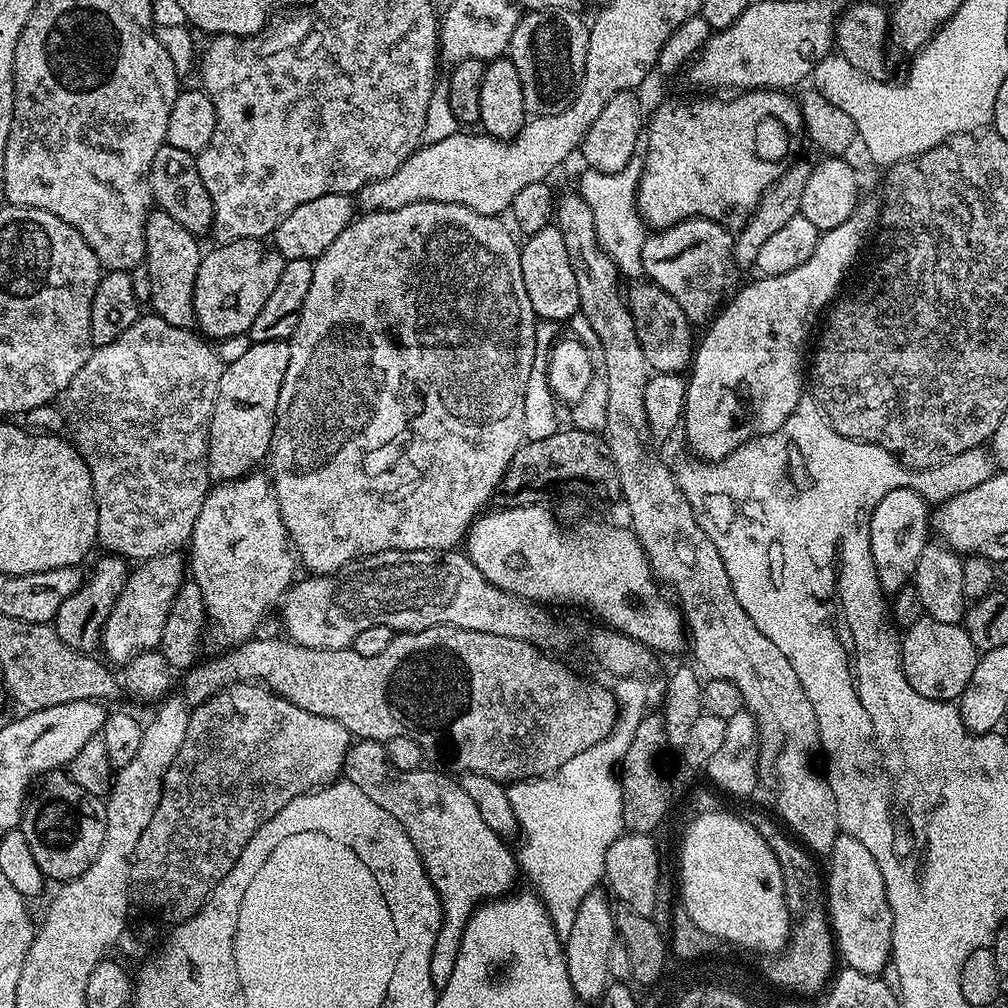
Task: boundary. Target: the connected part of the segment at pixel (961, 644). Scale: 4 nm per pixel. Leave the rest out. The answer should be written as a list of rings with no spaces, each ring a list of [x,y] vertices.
[[[923,615],[903,635],[904,640],[902,636],[899,641],[900,661],[906,682],[910,682],[910,686],[922,694],[922,698],[959,701],[978,659],[974,642],[970,642],[970,634],[966,634],[963,623],[938,622]]]

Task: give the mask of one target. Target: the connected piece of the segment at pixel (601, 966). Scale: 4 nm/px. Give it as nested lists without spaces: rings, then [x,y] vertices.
[[[594,890],[582,898],[578,906],[578,916],[574,918],[574,930],[566,937],[564,958],[568,961],[568,973],[572,989],[576,991],[577,1001],[599,1001],[610,983],[608,963],[610,946],[618,942],[616,935],[616,918],[613,905],[608,905],[609,897],[603,896],[600,890]]]

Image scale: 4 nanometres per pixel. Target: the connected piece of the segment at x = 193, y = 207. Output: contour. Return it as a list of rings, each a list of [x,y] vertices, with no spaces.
[[[165,142],[158,154],[154,154],[154,166],[150,166],[150,190],[159,211],[170,214],[174,222],[181,224],[193,236],[203,238],[211,233],[214,218],[212,196],[206,190],[206,182],[202,182],[202,174],[198,174],[193,153],[178,150]]]

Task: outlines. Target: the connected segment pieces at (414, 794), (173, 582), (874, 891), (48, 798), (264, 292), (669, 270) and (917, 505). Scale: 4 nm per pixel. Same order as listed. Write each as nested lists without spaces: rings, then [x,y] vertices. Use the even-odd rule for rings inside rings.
[[[361,739],[349,748],[343,771],[370,802],[378,802],[390,818],[400,823],[410,842],[414,842],[414,850],[418,850],[433,890],[440,896],[442,923],[430,954],[430,978],[438,990],[446,986],[454,970],[468,919],[481,904],[509,895],[518,877],[518,860],[513,849],[511,852],[504,845],[505,837],[494,834],[486,826],[482,814],[478,814],[478,806],[474,806],[460,784],[451,775],[443,774],[448,775],[428,766],[413,772],[398,770],[389,762],[381,741]]]
[[[176,550],[163,552],[161,556],[145,560],[129,571],[126,586],[114,602],[110,618],[106,618],[102,637],[102,652],[105,652],[103,655],[113,665],[127,665],[128,661],[134,659],[139,652],[159,649],[162,630],[170,614],[170,606],[178,590],[186,582],[186,560],[180,555],[181,553]]]
[[[837,835],[830,859],[828,868],[826,864],[826,907],[839,959],[862,974],[880,976],[892,959],[892,915],[890,902],[886,898],[886,886],[882,882],[882,870],[878,870],[874,854],[870,854],[870,850],[866,850],[866,846],[862,846],[862,842],[853,836]]]
[[[60,770],[48,773],[43,784],[44,789],[27,801],[19,829],[26,836],[26,845],[41,874],[49,881],[67,882],[90,870],[90,862],[102,850],[102,838],[106,834],[105,801],[86,794],[78,782]]]
[[[263,239],[235,240],[213,249],[213,252],[205,251],[201,255],[198,278],[194,278],[192,305],[195,327],[205,337],[219,342],[247,333],[250,322],[254,322],[258,310],[262,310],[278,283],[285,259]]]
[[[693,218],[653,231],[644,238],[644,276],[666,290],[666,294],[670,294],[674,302],[682,306],[688,321],[696,326],[711,321],[738,288],[738,267],[733,260],[734,236],[724,227],[723,223],[715,220]]]
[[[912,488],[890,490],[874,506],[870,518],[870,554],[874,558],[874,570],[885,593],[894,594],[900,588],[909,587],[912,575],[925,544],[930,540],[929,501]]]

